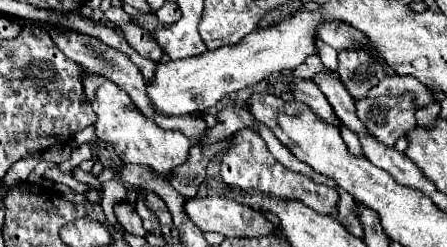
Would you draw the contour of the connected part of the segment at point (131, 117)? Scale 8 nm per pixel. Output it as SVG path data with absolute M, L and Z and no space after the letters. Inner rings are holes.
M87 73L83 79L85 95L91 99L91 107L97 113L95 123L95 137L99 141L105 141L113 147L117 159L123 165L141 163L153 169L161 179L169 179L173 169L183 165L189 159L191 141L181 131L165 131L157 127L151 119L147 119L143 113L135 109L135 103L129 99L127 93L123 93L117 85L113 85L105 77L97 77Z

